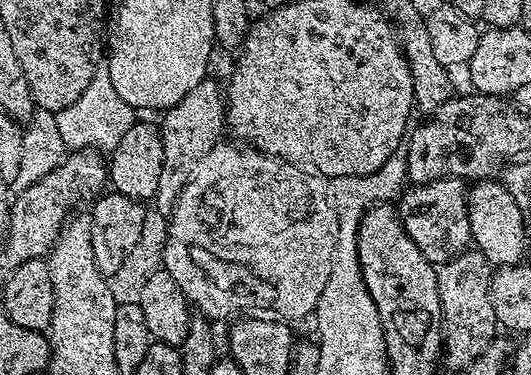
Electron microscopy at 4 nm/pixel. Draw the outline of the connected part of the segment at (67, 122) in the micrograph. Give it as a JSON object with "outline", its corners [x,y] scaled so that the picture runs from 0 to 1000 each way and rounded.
{"outline":[[[196,163],[181,179],[177,205],[171,208],[147,269],[104,304],[107,341],[122,395],[136,403],[164,397],[209,403],[220,392],[232,357],[256,323],[254,293],[217,245],[215,221],[207,213],[203,171]]]}

